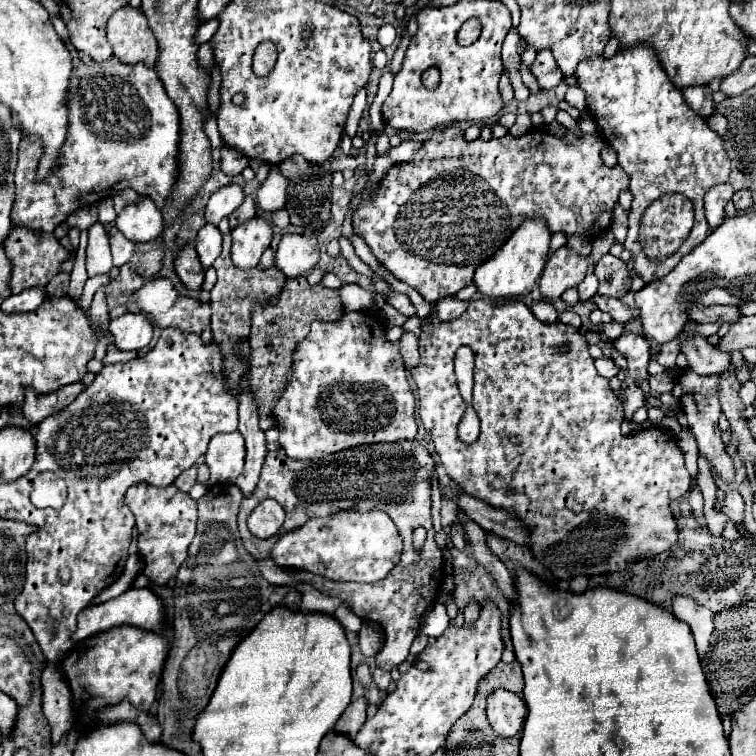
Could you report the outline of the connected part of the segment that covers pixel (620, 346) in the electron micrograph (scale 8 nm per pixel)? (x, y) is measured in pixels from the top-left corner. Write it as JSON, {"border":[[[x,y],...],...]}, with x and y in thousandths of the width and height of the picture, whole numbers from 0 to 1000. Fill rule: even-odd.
{"border":[[[823,442],[815,452],[812,460],[817,468],[823,468],[831,479],[831,497],[841,505],[857,500],[857,479],[860,479],[860,458],[857,450],[847,442]]]}

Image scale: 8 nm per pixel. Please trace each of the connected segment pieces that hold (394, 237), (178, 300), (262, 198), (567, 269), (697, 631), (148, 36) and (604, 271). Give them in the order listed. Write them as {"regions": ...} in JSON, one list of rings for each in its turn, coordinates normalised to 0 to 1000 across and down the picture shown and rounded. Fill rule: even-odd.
{"regions":[[[[598,167],[593,172],[577,172],[571,177],[569,185],[563,185],[561,196],[550,204],[548,212],[542,214],[529,214],[529,217],[521,217],[511,233],[505,235],[503,241],[503,249],[497,251],[495,262],[481,270],[481,272],[474,272],[471,280],[468,280],[468,304],[484,317],[484,323],[489,325],[492,336],[500,341],[500,347],[513,357],[519,360],[526,370],[537,373],[540,378],[545,378],[548,384],[553,384],[563,399],[577,399],[582,394],[590,394],[590,392],[598,392],[603,389],[606,384],[611,384],[614,378],[619,378],[624,373],[624,365],[627,365],[627,357],[643,347],[656,331],[661,331],[667,325],[667,320],[685,304],[685,296],[690,296],[696,288],[717,288],[725,299],[725,304],[730,307],[743,307],[749,315],[754,312],[767,312],[767,315],[783,315],[783,312],[791,312],[796,310],[812,291],[812,278],[817,272],[817,259],[820,254],[831,251],[831,230],[825,225],[820,225],[820,220],[802,220],[796,214],[796,206],[794,206],[794,196],[796,196],[796,188],[794,183],[788,183],[786,177],[770,177],[770,180],[762,180],[759,175],[749,175],[746,180],[735,183],[730,177],[722,177],[714,172],[704,172],[688,183],[680,183],[677,177],[669,177],[664,183],[651,183],[651,185],[624,185],[624,188],[616,188],[614,185],[614,172],[608,167]]],[[[214,365],[198,368],[185,384],[175,386],[175,397],[185,407],[185,413],[190,418],[196,418],[198,426],[204,431],[209,431],[212,437],[233,434],[233,437],[241,437],[241,439],[265,442],[272,431],[278,431],[278,407],[280,407],[278,399],[265,399],[259,394],[235,389],[235,384],[225,373],[225,368],[214,368]]],[[[360,220],[352,238],[344,243],[339,257],[339,270],[349,280],[368,280],[378,272],[378,254],[381,254],[384,238],[370,228],[368,220]]],[[[749,325],[735,331],[714,365],[714,389],[720,397],[738,397],[751,381],[765,378],[778,357],[778,341],[767,341]]],[[[905,788],[892,791],[889,804],[892,804],[892,815],[915,831],[926,870],[937,870],[942,857],[939,844],[944,836],[944,812],[937,804],[921,799],[915,791],[905,791]]],[[[164,8],[159,13],[153,13],[146,26],[143,26],[143,56],[151,66],[151,77],[156,77],[164,85],[183,85],[188,82],[190,87],[204,87],[206,77],[209,77],[209,58],[206,58],[206,48],[201,45],[201,40],[196,37],[193,21],[175,8]]],[[[802,336],[796,344],[788,347],[786,365],[794,373],[788,386],[791,392],[823,394],[836,376],[836,360],[828,354],[828,349],[820,341],[810,336]]]]}

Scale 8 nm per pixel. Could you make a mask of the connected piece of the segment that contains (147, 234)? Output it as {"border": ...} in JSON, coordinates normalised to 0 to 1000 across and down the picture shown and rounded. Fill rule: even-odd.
{"border":[[[185,262],[177,270],[169,270],[156,288],[156,304],[175,320],[204,320],[217,304],[217,288],[209,272],[198,262]]]}

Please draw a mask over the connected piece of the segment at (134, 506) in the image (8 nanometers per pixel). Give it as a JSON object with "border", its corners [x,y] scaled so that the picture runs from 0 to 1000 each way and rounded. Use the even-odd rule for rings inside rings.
{"border":[[[183,638],[177,643],[169,646],[167,651],[167,669],[175,675],[175,680],[180,683],[180,698],[183,698],[183,730],[190,738],[190,759],[198,762],[206,772],[220,772],[225,765],[233,765],[235,751],[241,749],[241,743],[246,741],[249,733],[249,722],[257,714],[259,706],[259,664],[251,659],[251,653],[238,651],[230,643],[220,643],[220,646],[206,646],[201,640],[193,638]]]}

